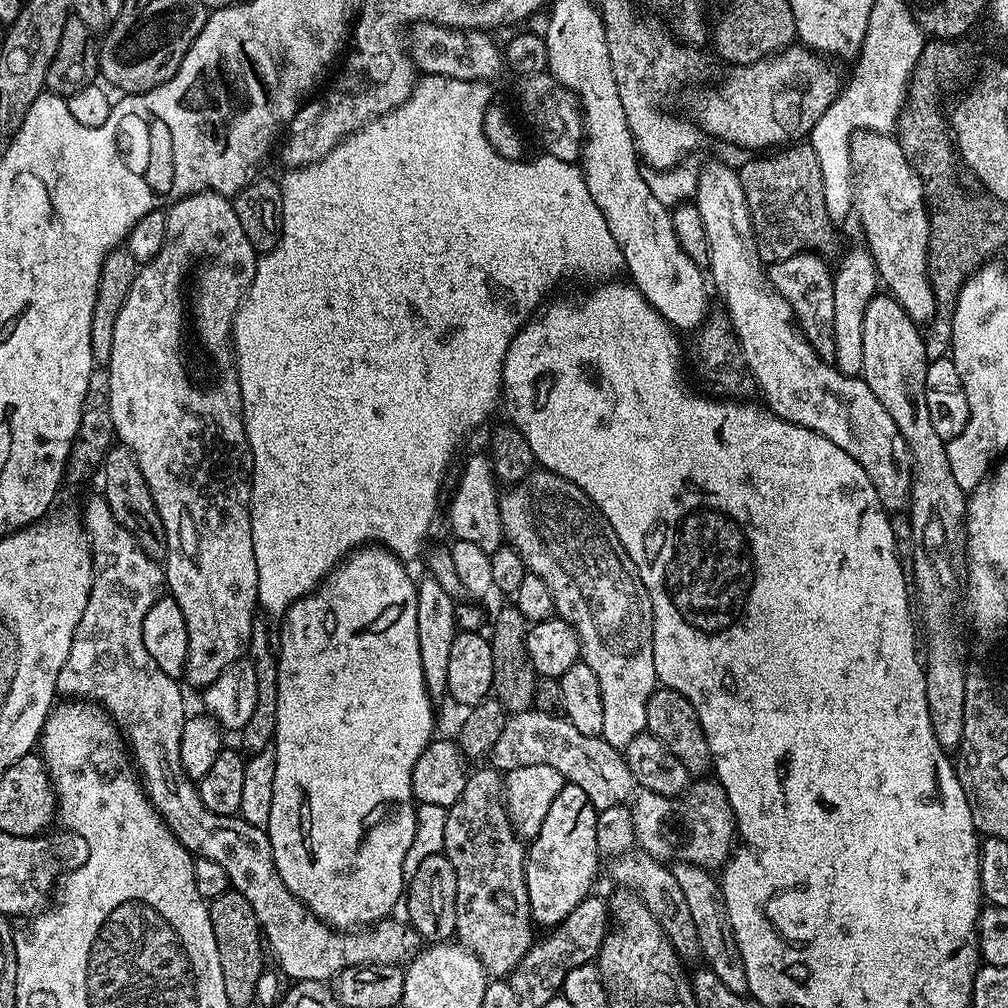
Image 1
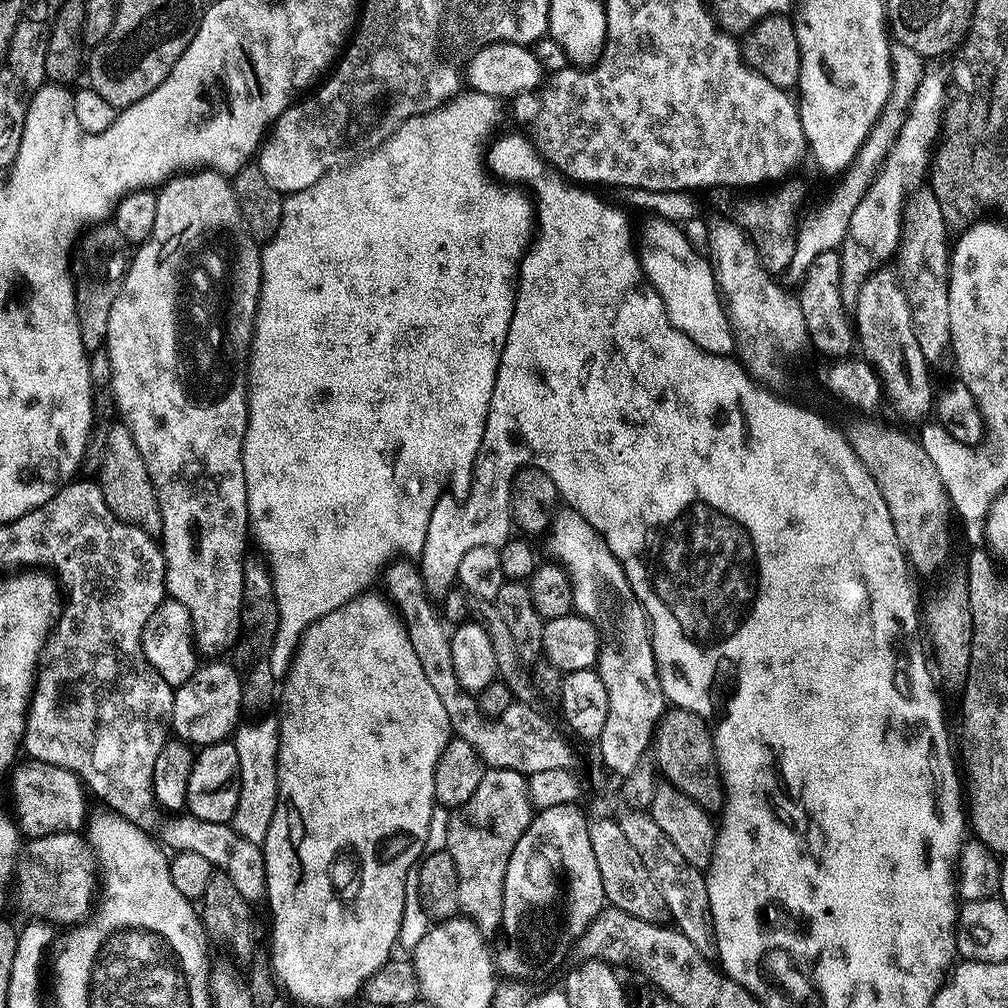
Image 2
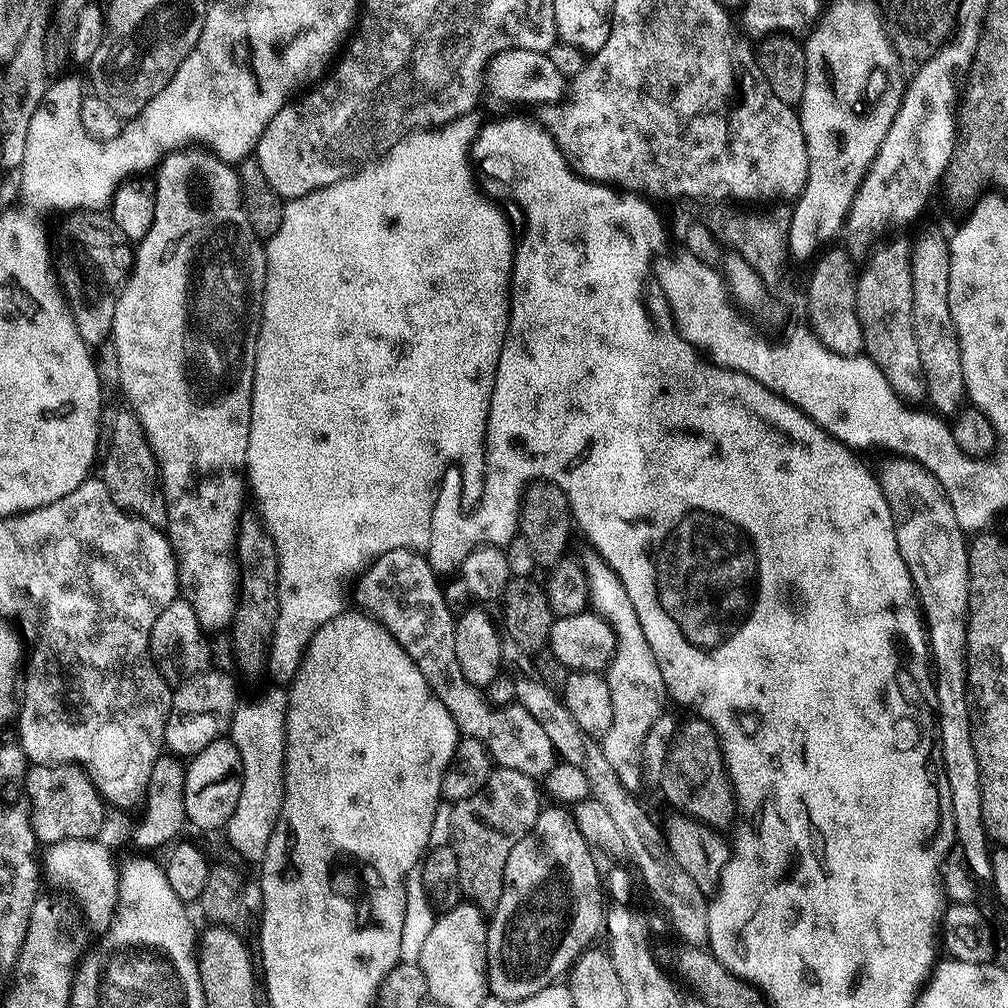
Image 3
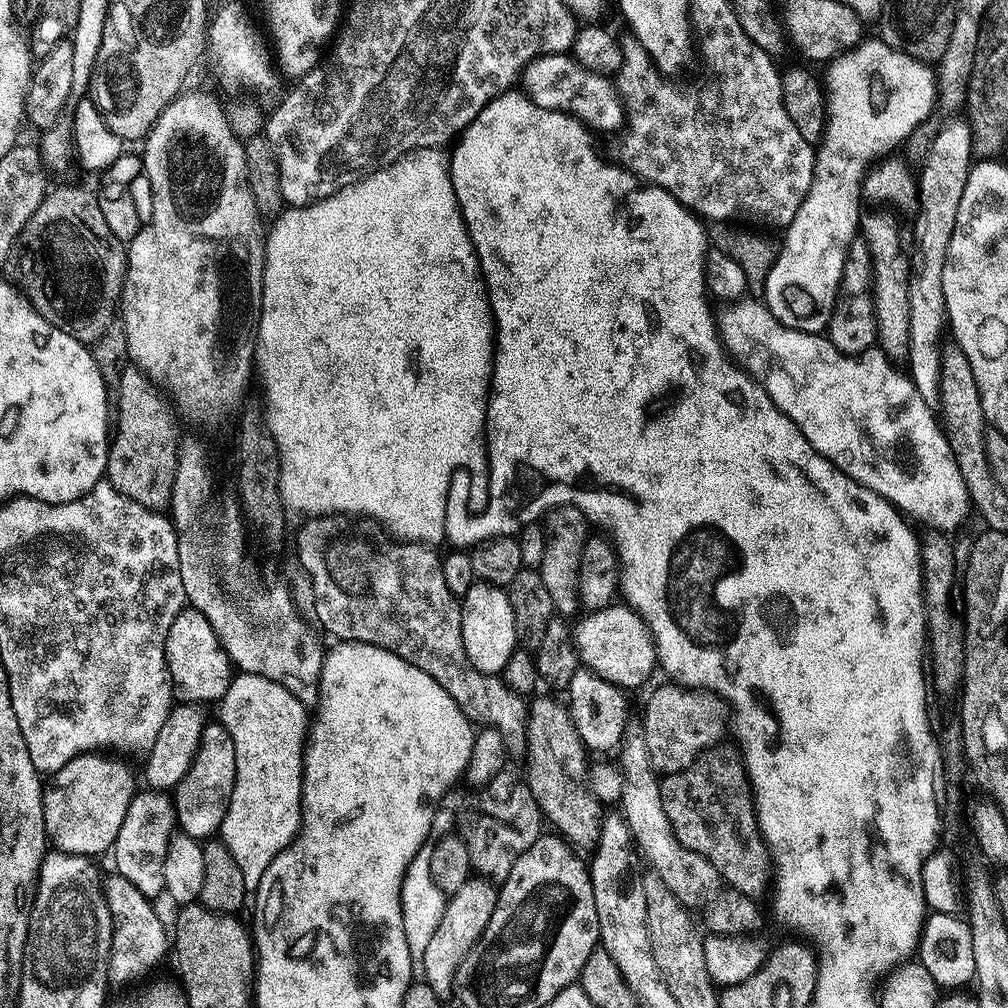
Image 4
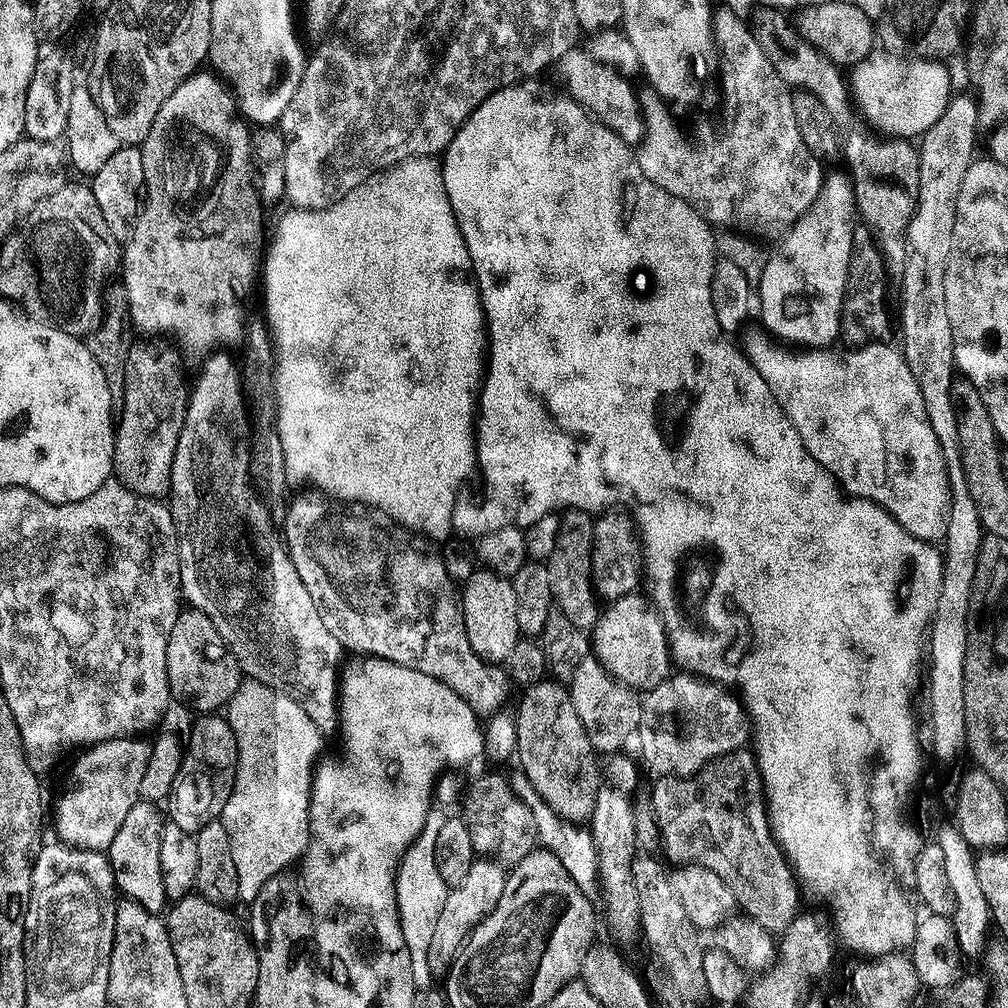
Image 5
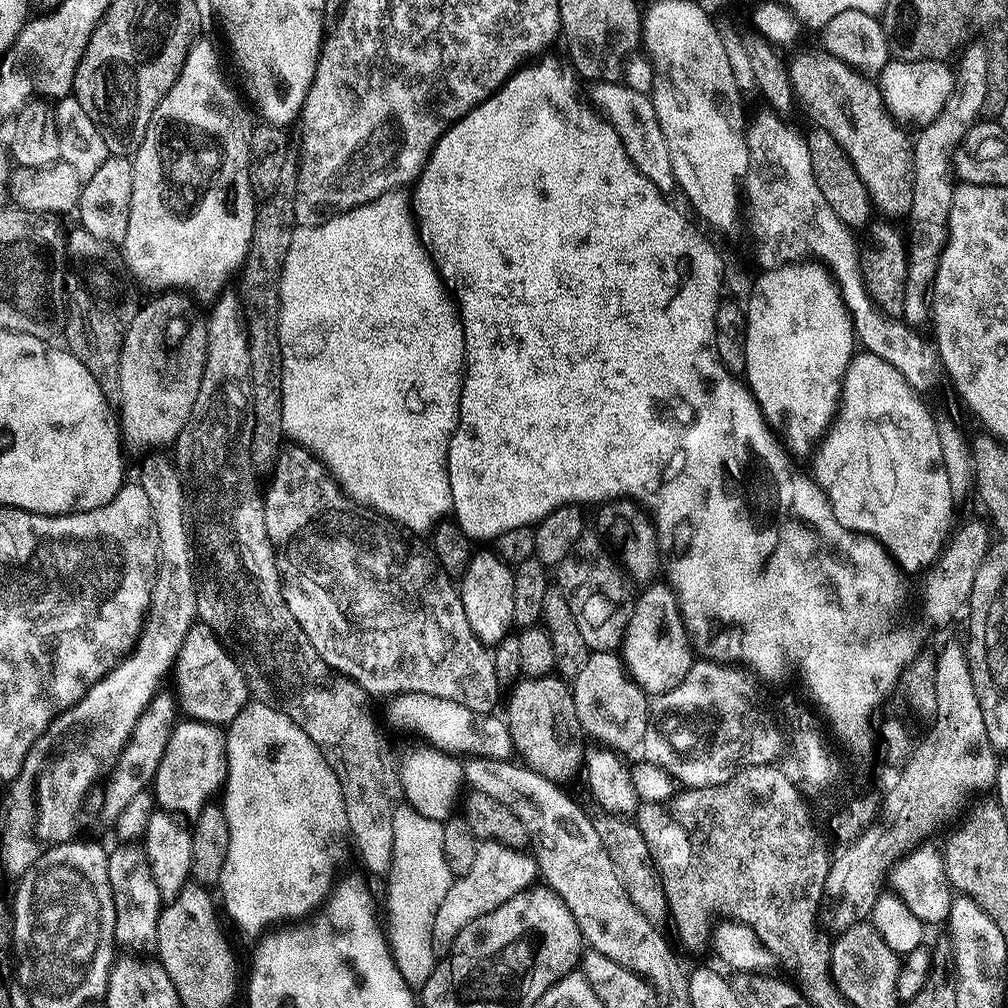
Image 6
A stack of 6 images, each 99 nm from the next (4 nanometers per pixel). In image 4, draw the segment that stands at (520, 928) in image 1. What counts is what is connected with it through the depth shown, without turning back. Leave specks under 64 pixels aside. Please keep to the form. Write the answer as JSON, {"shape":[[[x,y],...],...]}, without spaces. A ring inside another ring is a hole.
{"shape":[[[503,770],[489,784],[471,794],[473,796],[465,802],[460,812],[458,835],[466,846],[472,872],[499,886],[504,883],[510,870],[514,870],[518,857],[540,839],[541,811],[525,781],[510,770]]]}

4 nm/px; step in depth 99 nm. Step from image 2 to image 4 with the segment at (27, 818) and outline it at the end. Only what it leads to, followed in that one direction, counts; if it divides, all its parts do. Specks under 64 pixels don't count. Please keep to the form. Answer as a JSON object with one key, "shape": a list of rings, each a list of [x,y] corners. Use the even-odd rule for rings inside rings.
{"shape":[[[102,754],[75,756],[47,777],[43,785],[44,831],[53,849],[94,858],[115,844],[138,785],[122,765],[105,758]]]}

